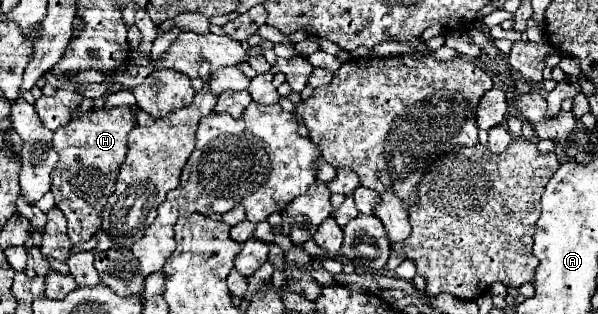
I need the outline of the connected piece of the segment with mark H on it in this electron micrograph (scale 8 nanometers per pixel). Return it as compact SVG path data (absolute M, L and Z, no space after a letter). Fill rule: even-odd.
M116 106L110 110L88 110L82 116L72 118L68 126L54 132L54 148L60 158L52 170L50 192L54 194L56 206L68 220L68 238L72 240L72 246L82 246L102 230L100 212L116 188L120 164L128 152L126 136L132 128L136 128L132 108Z

